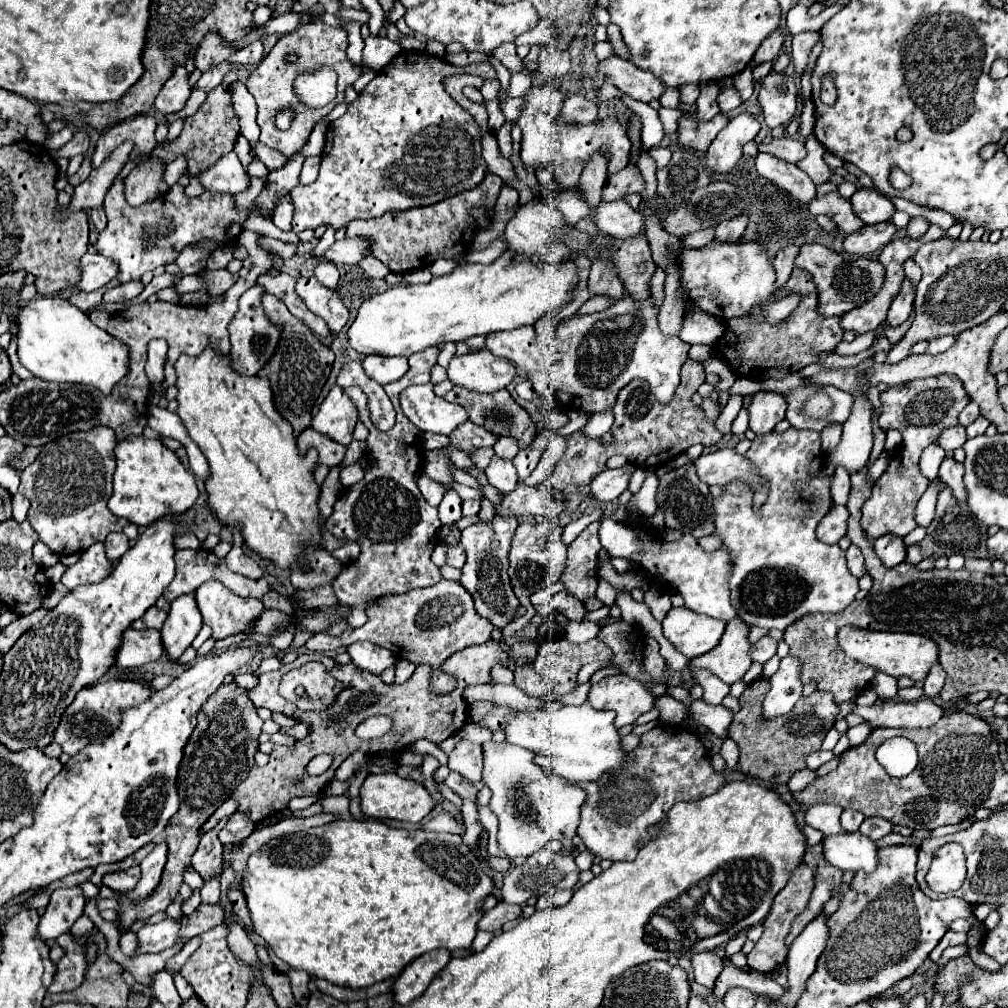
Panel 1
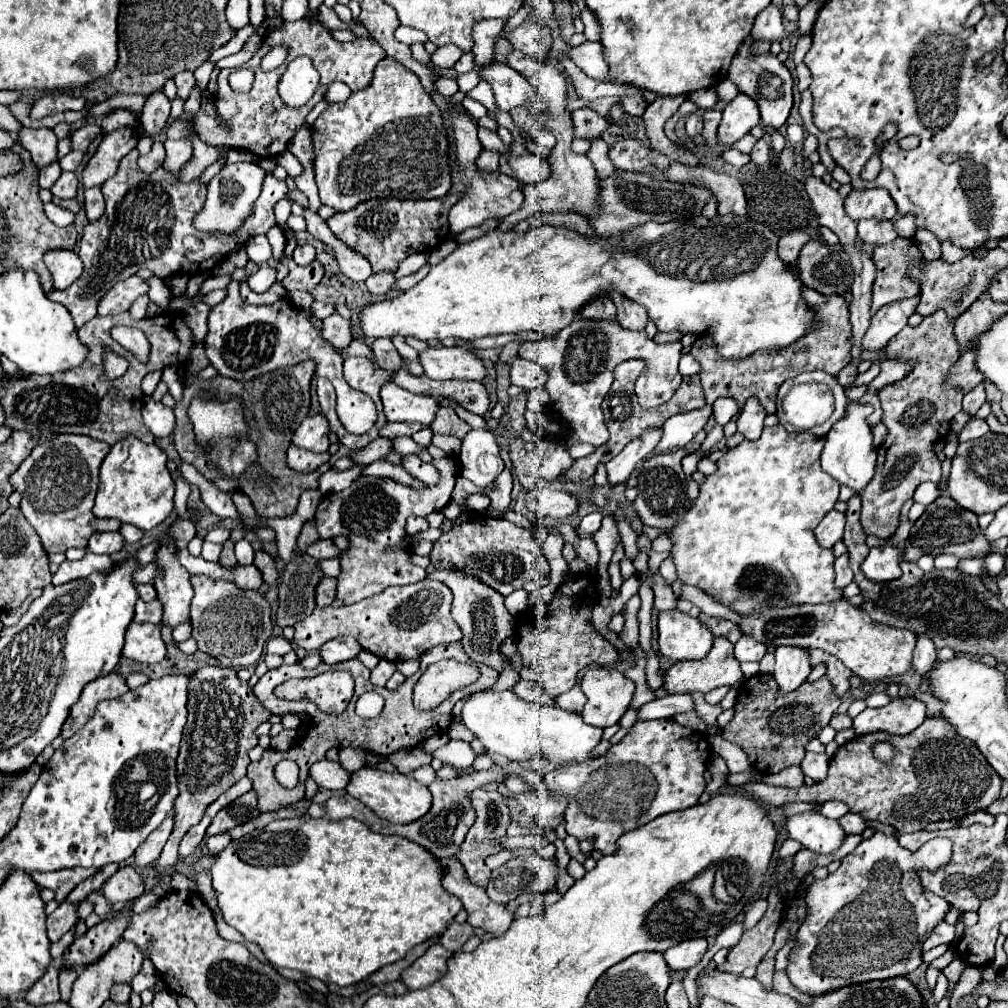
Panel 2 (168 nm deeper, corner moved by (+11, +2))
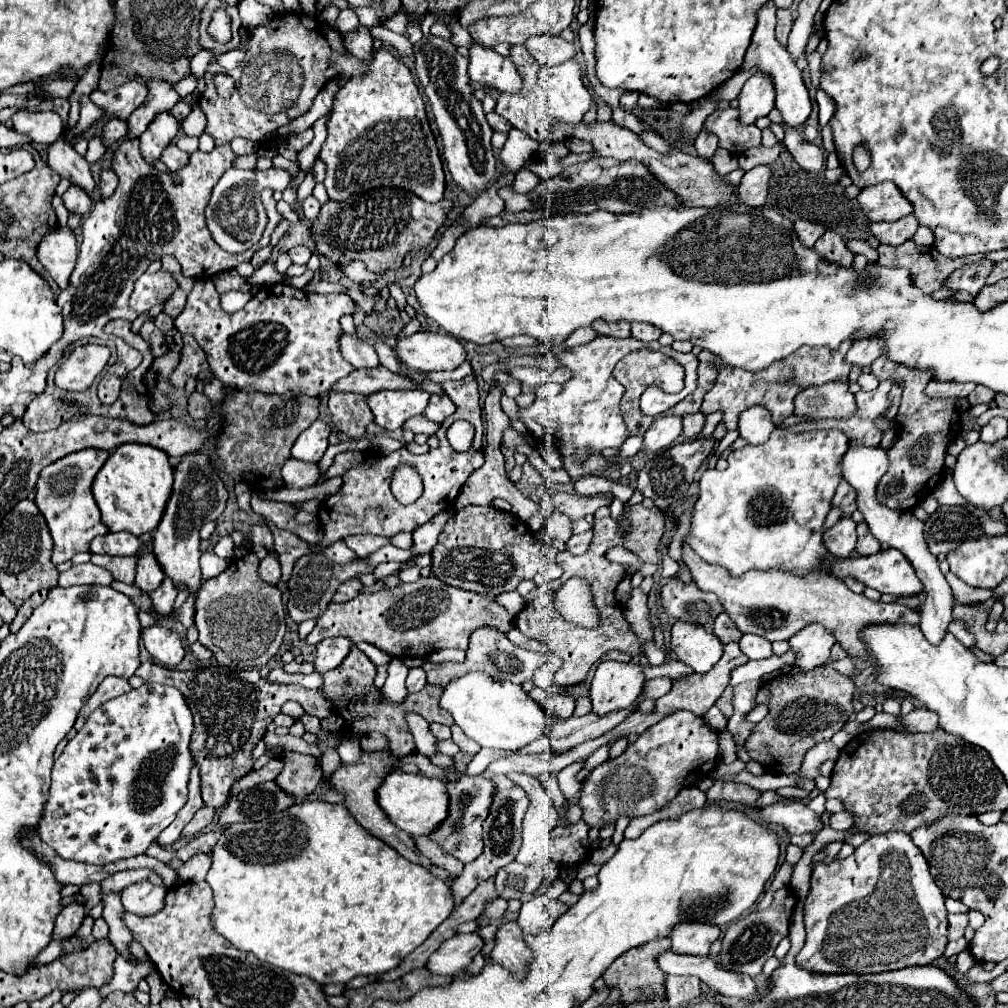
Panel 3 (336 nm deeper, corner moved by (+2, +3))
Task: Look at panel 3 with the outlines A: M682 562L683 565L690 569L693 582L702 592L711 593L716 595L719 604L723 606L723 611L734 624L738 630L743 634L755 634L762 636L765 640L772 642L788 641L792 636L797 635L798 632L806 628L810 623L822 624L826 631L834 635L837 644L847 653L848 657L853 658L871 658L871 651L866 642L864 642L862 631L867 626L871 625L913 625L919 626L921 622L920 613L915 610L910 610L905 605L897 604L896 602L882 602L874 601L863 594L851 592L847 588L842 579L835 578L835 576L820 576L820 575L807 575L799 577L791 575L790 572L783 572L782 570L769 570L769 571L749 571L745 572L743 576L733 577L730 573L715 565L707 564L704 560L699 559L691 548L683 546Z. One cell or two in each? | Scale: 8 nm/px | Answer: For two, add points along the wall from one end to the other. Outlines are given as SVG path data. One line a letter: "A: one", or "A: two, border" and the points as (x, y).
A: one

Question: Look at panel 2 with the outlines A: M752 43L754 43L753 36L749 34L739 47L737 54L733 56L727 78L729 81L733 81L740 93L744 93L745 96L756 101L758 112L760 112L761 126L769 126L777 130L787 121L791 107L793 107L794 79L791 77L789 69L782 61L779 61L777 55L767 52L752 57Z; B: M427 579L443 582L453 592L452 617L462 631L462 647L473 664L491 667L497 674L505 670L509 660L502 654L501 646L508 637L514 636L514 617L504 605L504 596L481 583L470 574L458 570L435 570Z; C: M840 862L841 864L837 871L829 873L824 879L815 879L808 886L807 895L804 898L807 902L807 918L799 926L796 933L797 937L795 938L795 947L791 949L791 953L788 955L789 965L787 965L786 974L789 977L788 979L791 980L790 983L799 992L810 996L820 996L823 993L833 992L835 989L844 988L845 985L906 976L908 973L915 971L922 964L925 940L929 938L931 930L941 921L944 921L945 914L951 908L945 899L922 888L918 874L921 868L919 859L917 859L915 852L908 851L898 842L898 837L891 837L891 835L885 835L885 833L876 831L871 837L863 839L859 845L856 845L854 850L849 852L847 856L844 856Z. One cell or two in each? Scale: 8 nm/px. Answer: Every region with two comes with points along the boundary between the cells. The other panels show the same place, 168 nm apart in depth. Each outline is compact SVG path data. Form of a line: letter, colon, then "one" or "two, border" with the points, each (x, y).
A: one
B: one
C: one

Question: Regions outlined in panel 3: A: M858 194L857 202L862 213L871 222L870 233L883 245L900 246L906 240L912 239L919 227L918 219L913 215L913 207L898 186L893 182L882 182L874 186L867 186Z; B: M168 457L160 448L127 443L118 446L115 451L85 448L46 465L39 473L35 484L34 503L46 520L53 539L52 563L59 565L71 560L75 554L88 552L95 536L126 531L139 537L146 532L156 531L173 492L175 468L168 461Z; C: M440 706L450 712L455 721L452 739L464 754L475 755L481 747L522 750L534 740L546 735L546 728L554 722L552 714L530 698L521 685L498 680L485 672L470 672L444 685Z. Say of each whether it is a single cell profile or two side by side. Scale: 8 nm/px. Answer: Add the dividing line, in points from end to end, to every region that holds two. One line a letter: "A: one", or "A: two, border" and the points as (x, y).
A: two, border (912, 214), (908, 213), (904, 217), (899, 217), (891, 222), (871, 223)
B: two, border (111, 451), (92, 482), (92, 493), (100, 512), (100, 519), (110, 531)
C: two, border (454, 723), (468, 736), (480, 747)

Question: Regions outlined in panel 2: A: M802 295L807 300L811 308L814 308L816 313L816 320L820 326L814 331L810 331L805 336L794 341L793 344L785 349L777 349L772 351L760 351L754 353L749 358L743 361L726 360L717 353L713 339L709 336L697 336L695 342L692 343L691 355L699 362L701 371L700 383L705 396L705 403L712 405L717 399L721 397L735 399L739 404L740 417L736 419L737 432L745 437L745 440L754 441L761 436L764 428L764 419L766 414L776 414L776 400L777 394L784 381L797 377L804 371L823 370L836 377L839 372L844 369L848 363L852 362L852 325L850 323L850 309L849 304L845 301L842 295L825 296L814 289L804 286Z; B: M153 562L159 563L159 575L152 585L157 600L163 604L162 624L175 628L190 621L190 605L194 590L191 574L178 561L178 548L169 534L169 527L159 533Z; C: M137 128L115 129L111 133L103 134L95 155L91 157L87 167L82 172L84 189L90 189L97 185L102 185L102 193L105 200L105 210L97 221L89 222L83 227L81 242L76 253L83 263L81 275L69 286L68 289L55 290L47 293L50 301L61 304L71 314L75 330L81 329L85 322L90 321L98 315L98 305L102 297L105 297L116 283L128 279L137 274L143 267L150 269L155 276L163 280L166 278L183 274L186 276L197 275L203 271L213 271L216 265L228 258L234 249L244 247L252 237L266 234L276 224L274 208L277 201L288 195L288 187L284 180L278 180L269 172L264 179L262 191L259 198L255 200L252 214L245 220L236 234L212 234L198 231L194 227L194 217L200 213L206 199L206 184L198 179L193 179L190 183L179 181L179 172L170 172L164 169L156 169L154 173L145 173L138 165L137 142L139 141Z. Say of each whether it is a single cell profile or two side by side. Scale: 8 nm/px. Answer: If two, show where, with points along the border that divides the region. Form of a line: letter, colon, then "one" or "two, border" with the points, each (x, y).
A: two, border (740, 412), (744, 403), (753, 396), (766, 413)
B: one
C: two, border (135, 148), (119, 162), (116, 171), (101, 184)

